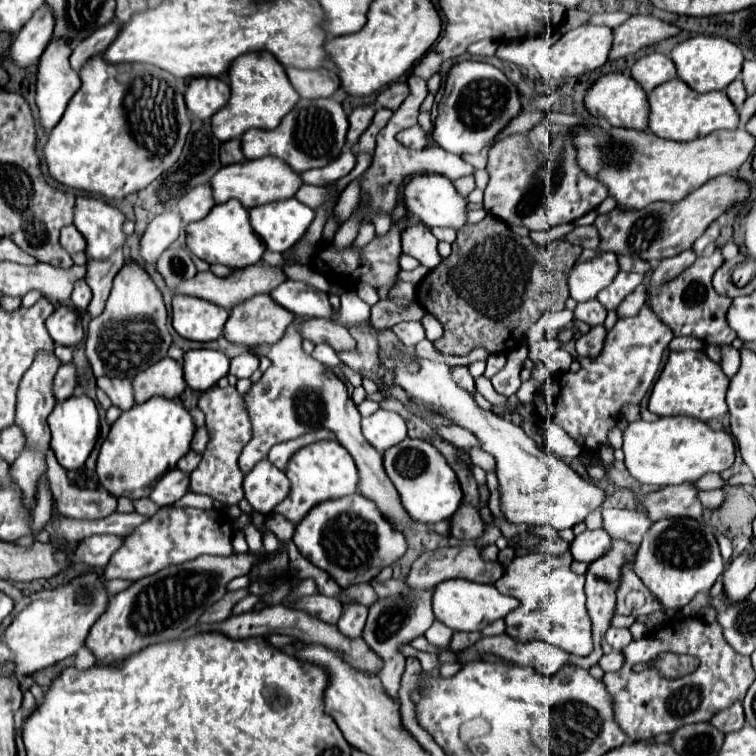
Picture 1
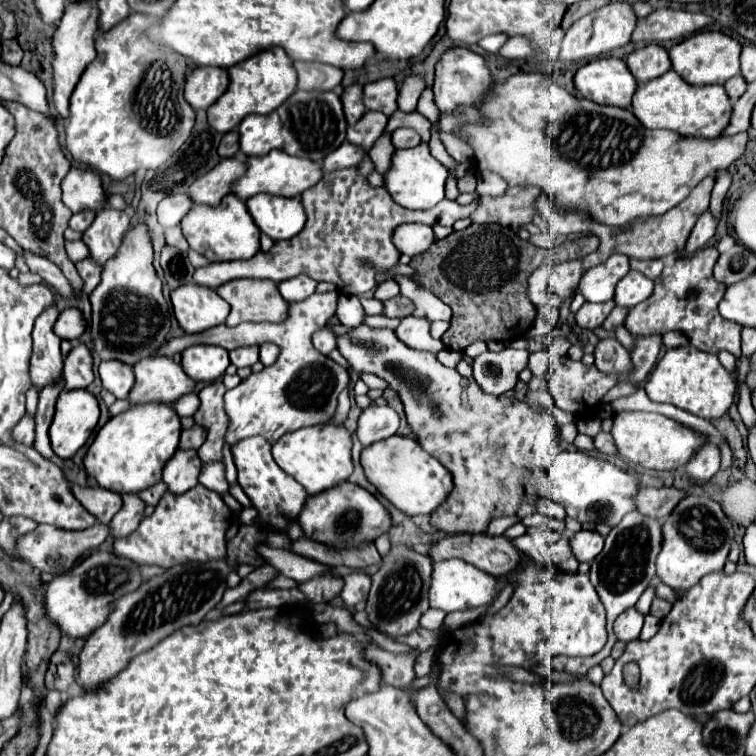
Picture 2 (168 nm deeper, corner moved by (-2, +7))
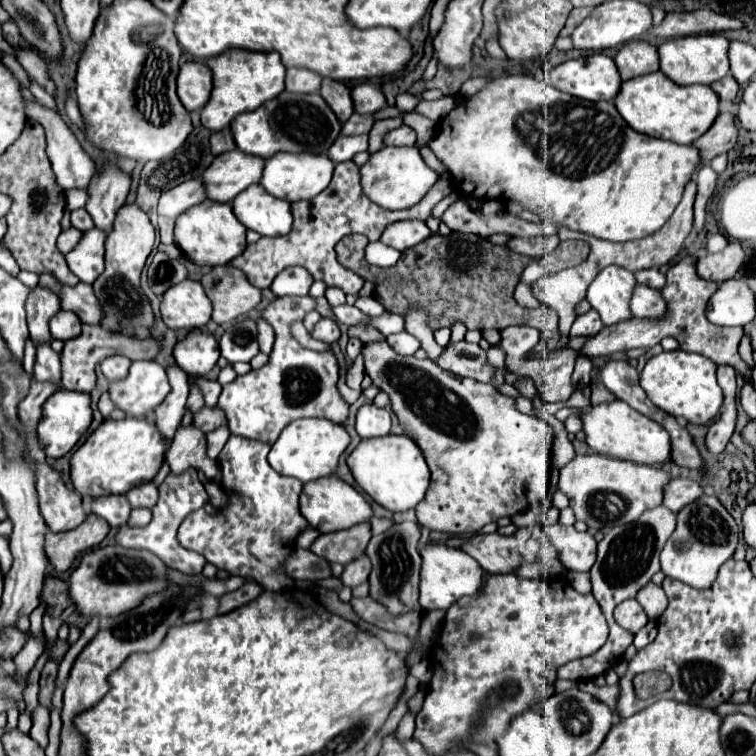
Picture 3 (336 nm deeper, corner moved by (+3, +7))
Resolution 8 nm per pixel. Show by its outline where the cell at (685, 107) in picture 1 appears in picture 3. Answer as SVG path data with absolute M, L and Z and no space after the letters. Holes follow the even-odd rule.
M661 71L623 81L613 103L619 109L619 115L627 121L627 125L631 125L631 129L651 137L671 139L681 145L691 145L695 139L699 139L713 125L719 113L719 97L711 87L679 87Z

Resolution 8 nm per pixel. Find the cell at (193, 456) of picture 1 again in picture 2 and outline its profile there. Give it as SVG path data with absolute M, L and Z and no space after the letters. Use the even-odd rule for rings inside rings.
M194 425L192 429L186 429L182 431L182 437L180 437L180 449L194 449L198 451L200 445L206 441L206 431L200 429L198 425Z

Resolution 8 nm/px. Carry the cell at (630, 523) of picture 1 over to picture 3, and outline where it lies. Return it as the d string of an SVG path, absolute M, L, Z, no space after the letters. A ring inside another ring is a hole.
M677 477L673 479L667 487L665 487L665 499L663 505L669 507L671 511L679 513L679 509L683 509L685 505L689 505L691 501L699 499L703 495L703 489L699 483L691 481L691 479L683 479Z

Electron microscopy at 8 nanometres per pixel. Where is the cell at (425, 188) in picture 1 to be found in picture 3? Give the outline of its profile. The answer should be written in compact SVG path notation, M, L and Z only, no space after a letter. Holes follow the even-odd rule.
M381 147L369 155L369 161L359 169L363 193L385 209L409 209L421 201L423 193L437 181L437 173L431 171L419 155L417 147Z

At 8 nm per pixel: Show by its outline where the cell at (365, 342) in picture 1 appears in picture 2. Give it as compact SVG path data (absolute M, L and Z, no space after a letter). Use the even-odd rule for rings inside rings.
M340 295L336 317L340 319L342 325L360 325L364 321L364 317L366 317L366 311L360 305L358 297L354 297L354 295Z

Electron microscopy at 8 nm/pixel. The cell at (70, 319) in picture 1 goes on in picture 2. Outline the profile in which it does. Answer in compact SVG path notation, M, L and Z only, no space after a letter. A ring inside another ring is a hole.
M70 307L70 309L64 309L56 323L54 323L54 333L60 337L60 339L78 339L86 329L86 321L80 313L80 309L76 307Z

